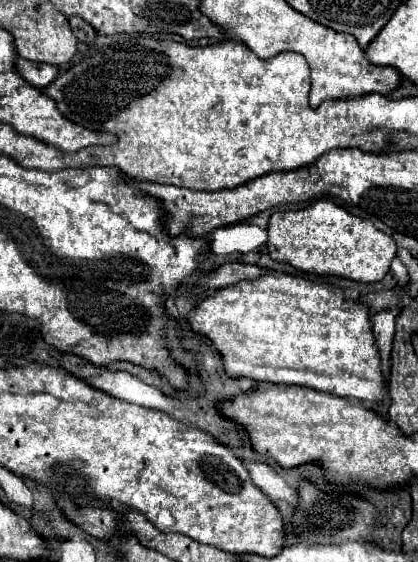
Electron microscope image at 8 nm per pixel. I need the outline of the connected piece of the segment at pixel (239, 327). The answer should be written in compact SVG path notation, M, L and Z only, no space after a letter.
M265 273L255 281L217 289L213 295L199 301L185 319L193 333L211 341L221 355L223 371L229 377L247 377L259 383L269 381L277 385L307 385L331 395L353 397L369 403L383 403L387 399L387 385L381 371L369 305L361 299L345 297L343 289L333 287L331 283L311 281L299 275Z

